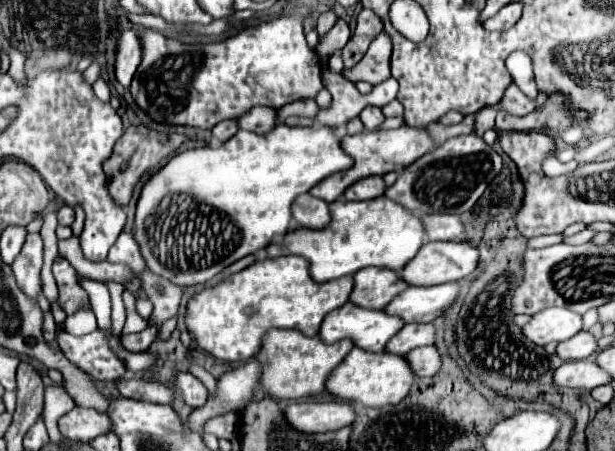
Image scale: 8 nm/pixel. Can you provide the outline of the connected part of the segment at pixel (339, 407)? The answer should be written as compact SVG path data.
M304 401L284 409L284 419L300 433L328 433L354 421L354 407L340 401Z

